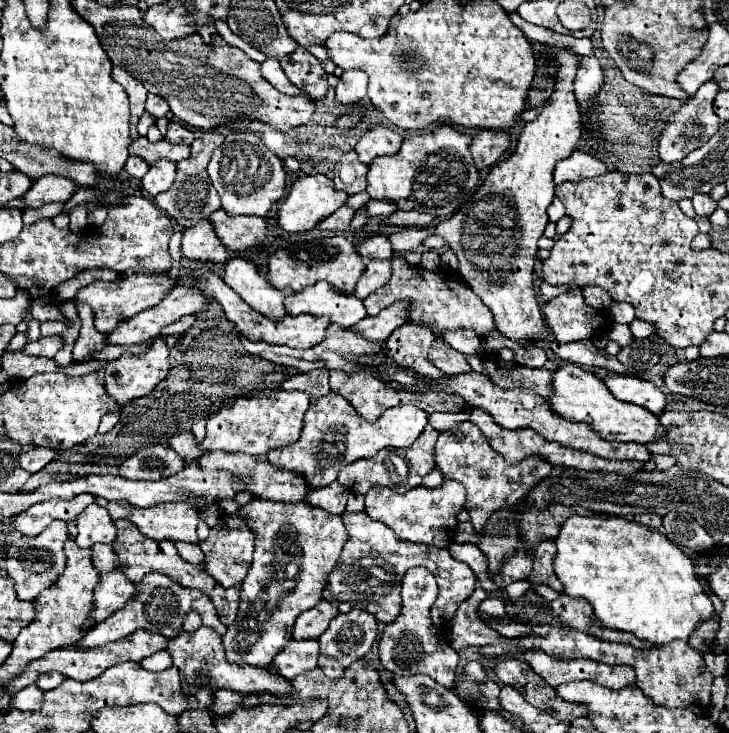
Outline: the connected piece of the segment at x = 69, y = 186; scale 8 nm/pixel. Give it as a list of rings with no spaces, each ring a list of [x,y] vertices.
[[[44,175],[32,183],[32,189],[24,195],[26,207],[42,207],[44,203],[52,201],[68,201],[76,193],[76,183],[68,177],[58,175]]]

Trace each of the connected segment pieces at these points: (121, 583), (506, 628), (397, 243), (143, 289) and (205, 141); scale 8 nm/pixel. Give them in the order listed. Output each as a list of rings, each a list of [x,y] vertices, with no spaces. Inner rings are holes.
[[[122,571],[100,575],[100,583],[94,589],[94,611],[92,611],[94,623],[104,621],[116,609],[124,607],[124,601],[132,597],[132,589],[134,583],[128,581],[128,577]]]
[[[490,623],[490,627],[494,631],[498,631],[500,635],[504,637],[510,637],[510,639],[516,639],[516,637],[524,637],[530,633],[530,627],[524,625],[524,623],[506,623],[506,625],[500,625],[500,623]]]
[[[424,227],[424,229],[402,229],[396,235],[390,235],[394,251],[414,251],[418,249],[430,235],[434,235],[434,227]]]
[[[132,273],[120,281],[108,283],[108,281],[96,281],[84,289],[80,289],[80,293],[76,295],[76,299],[86,301],[92,311],[94,311],[94,327],[100,333],[110,333],[116,327],[116,321],[120,315],[124,317],[134,317],[144,309],[150,309],[154,305],[158,305],[168,293],[170,289],[174,289],[178,285],[180,279],[172,279],[166,273]]]
[[[212,129],[212,131],[194,131],[194,135],[196,135],[196,139],[192,143],[192,157],[188,161],[178,163],[178,171],[176,171],[176,179],[174,179],[172,189],[168,189],[168,191],[154,197],[154,203],[160,209],[164,209],[184,229],[194,227],[200,219],[204,219],[210,213],[220,209],[220,197],[218,197],[216,189],[212,187],[212,183],[208,181],[206,167],[208,167],[208,161],[212,157],[212,151],[224,141],[224,135],[216,129]]]

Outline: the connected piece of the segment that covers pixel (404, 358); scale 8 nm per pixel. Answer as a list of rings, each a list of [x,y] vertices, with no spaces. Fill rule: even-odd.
[[[416,323],[402,325],[386,339],[384,353],[392,357],[398,365],[410,367],[420,375],[431,379],[445,379],[447,375],[436,369],[427,359],[428,349],[436,335],[428,327],[420,327]]]

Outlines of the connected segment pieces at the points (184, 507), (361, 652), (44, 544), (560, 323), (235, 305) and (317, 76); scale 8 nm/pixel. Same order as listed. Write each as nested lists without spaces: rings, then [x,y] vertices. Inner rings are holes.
[[[108,501],[106,505],[110,517],[116,519],[128,519],[130,523],[134,523],[140,533],[148,539],[154,541],[184,541],[184,543],[198,543],[198,535],[196,535],[196,527],[198,527],[198,511],[190,505],[190,503],[160,503],[160,505],[152,505],[148,509],[140,509],[134,505],[128,505],[128,501]]]
[[[352,609],[350,613],[340,613],[338,617],[334,617],[334,621],[330,623],[330,627],[320,635],[318,643],[320,643],[320,659],[318,659],[318,667],[324,671],[326,677],[330,679],[340,679],[344,675],[344,671],[348,669],[348,665],[352,665],[354,661],[362,659],[372,643],[378,637],[378,629],[376,629],[376,617],[372,617],[370,613],[364,613],[360,609]]]
[[[52,521],[52,525],[48,525],[48,529],[44,529],[44,533],[40,533],[38,537],[20,537],[14,545],[8,547],[6,571],[8,571],[8,577],[12,577],[16,585],[16,593],[22,601],[34,601],[40,591],[56,583],[56,579],[60,577],[64,569],[64,561],[66,561],[64,551],[62,551],[62,545],[66,539],[68,539],[66,523]]]
[[[578,287],[554,297],[542,305],[542,315],[552,335],[562,343],[574,343],[600,335],[606,325],[606,315],[584,303]]]
[[[200,269],[196,275],[196,285],[202,289],[202,293],[206,293],[208,297],[212,297],[214,301],[218,301],[226,313],[226,319],[244,335],[248,337],[250,341],[266,341],[270,345],[286,345],[286,347],[292,347],[292,349],[310,349],[314,345],[318,345],[320,341],[326,339],[326,329],[330,327],[330,319],[328,317],[314,317],[314,315],[286,315],[284,319],[278,319],[278,321],[272,321],[268,317],[264,317],[262,313],[254,311],[248,303],[244,303],[240,299],[240,295],[236,295],[236,291],[232,291],[218,275],[206,271],[206,269]]]
[[[298,47],[294,53],[280,59],[282,69],[292,85],[306,91],[314,101],[322,99],[328,89],[328,75],[320,61],[308,53],[306,47]]]

